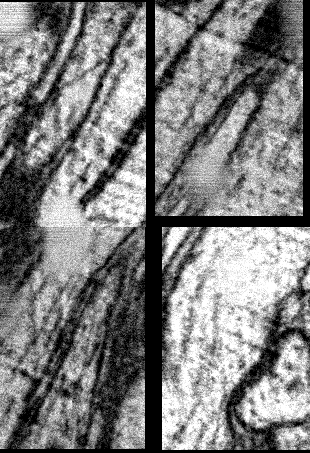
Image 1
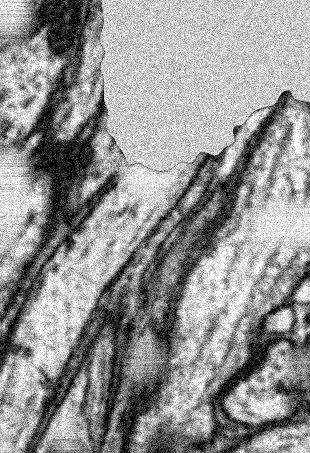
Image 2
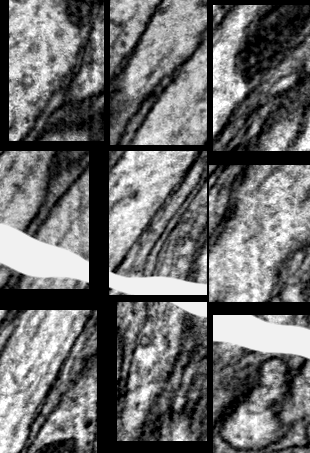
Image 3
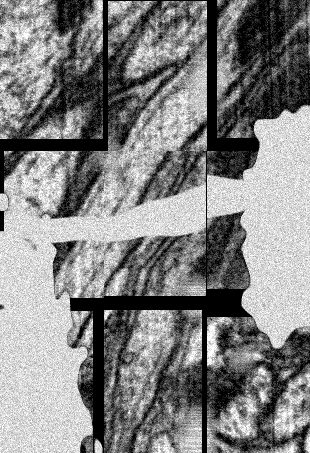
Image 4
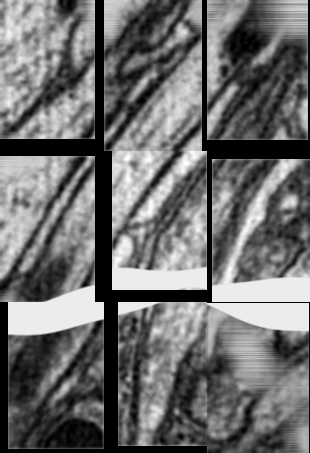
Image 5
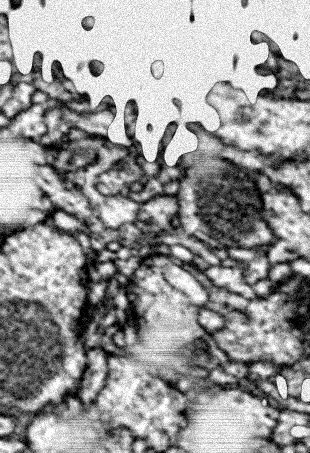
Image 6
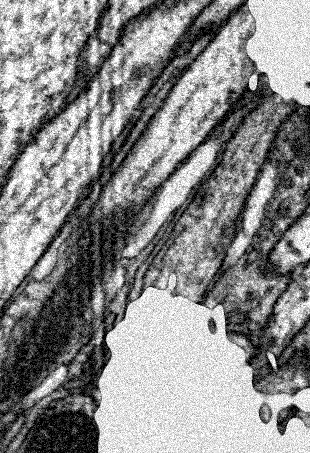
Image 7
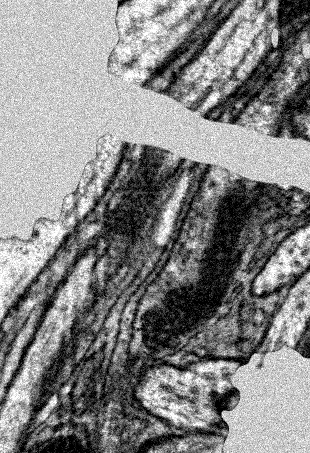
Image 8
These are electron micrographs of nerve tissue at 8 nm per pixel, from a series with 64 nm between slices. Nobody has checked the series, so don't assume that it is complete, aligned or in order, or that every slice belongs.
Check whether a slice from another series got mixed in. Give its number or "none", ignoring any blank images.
6

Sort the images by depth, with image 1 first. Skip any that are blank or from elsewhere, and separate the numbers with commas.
1, 2, 3, 4, 5, 7, 8

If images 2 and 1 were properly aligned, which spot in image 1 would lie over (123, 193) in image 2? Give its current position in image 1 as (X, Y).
(106, 197)

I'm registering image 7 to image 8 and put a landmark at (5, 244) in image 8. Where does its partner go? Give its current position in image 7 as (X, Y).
(3, 228)

